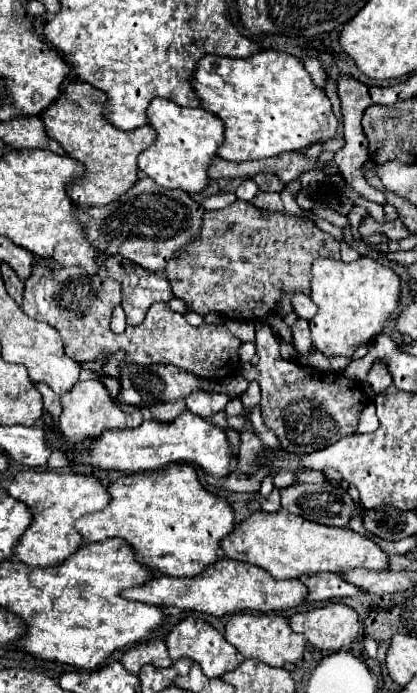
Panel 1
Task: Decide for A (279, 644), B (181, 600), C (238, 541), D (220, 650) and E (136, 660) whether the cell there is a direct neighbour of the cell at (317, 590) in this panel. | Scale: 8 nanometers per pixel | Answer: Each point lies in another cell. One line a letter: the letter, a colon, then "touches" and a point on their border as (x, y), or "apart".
A: apart
B: touches (307, 586)
C: touches (320, 572)
D: apart
E: apart

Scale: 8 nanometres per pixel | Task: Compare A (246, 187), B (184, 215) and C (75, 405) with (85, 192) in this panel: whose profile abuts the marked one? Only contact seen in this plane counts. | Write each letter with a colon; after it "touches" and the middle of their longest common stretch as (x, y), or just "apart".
A: apart
B: touches (112, 201)
C: apart

